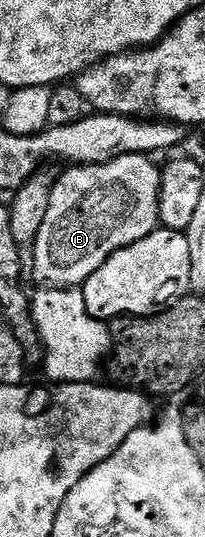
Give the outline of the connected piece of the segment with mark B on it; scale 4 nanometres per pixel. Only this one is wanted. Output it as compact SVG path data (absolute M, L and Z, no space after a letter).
M147 155L119 156L101 164L81 164L69 167L69 172L59 173L54 194L50 198L50 211L46 222L38 230L36 245L32 248L34 266L32 272L49 288L75 288L83 286L115 252L149 236L161 227L160 222L160 177L159 167L151 164Z

